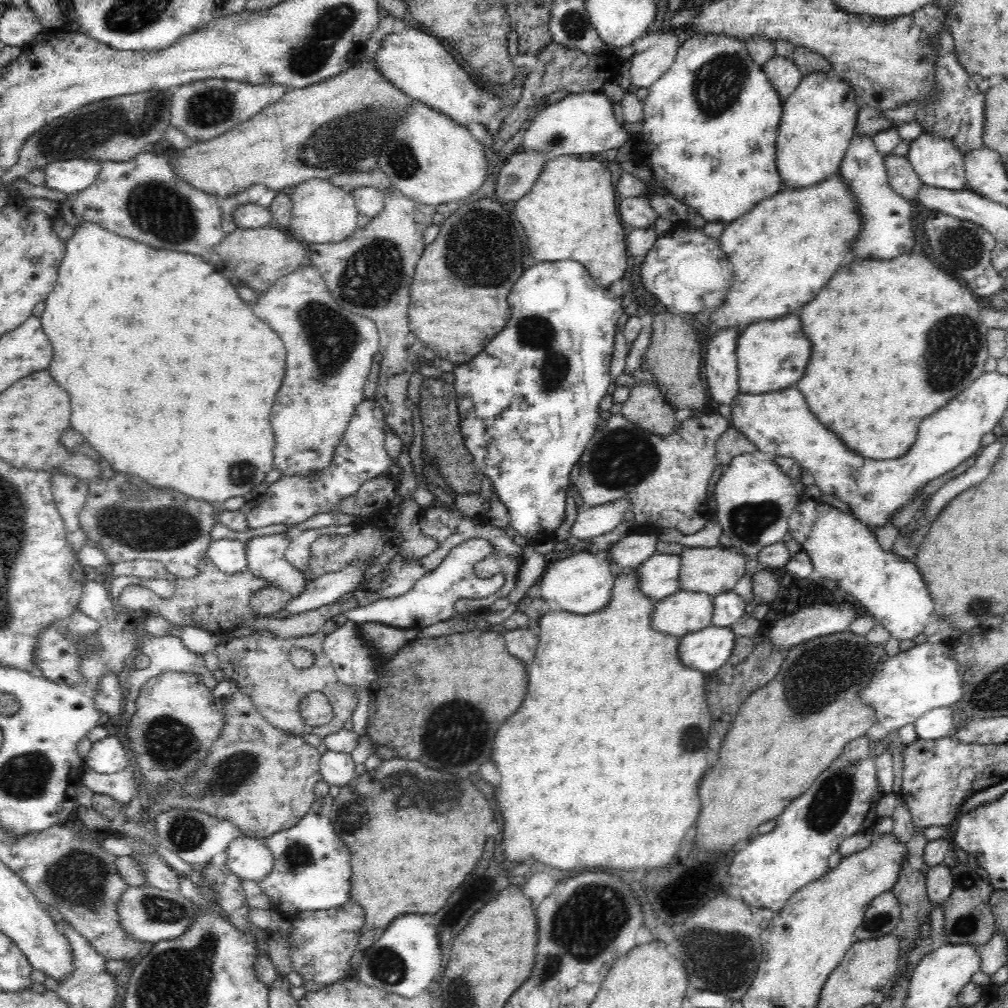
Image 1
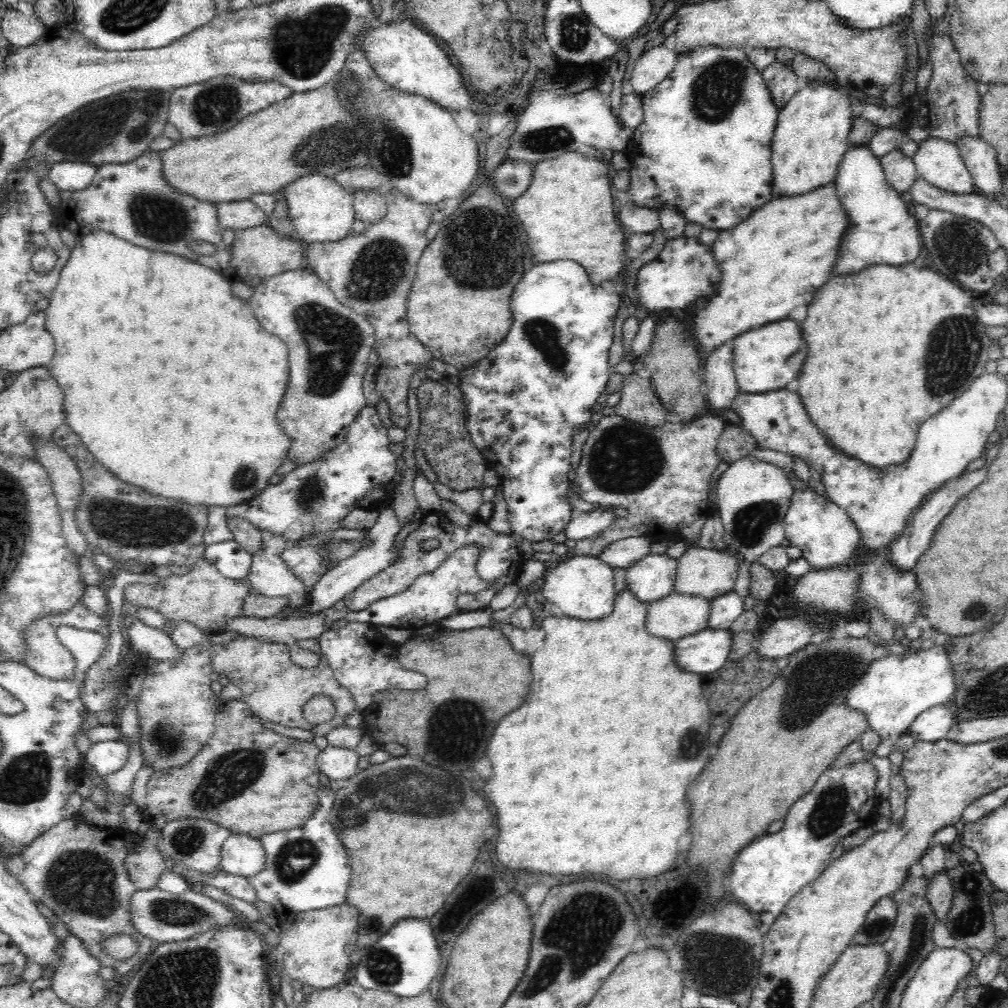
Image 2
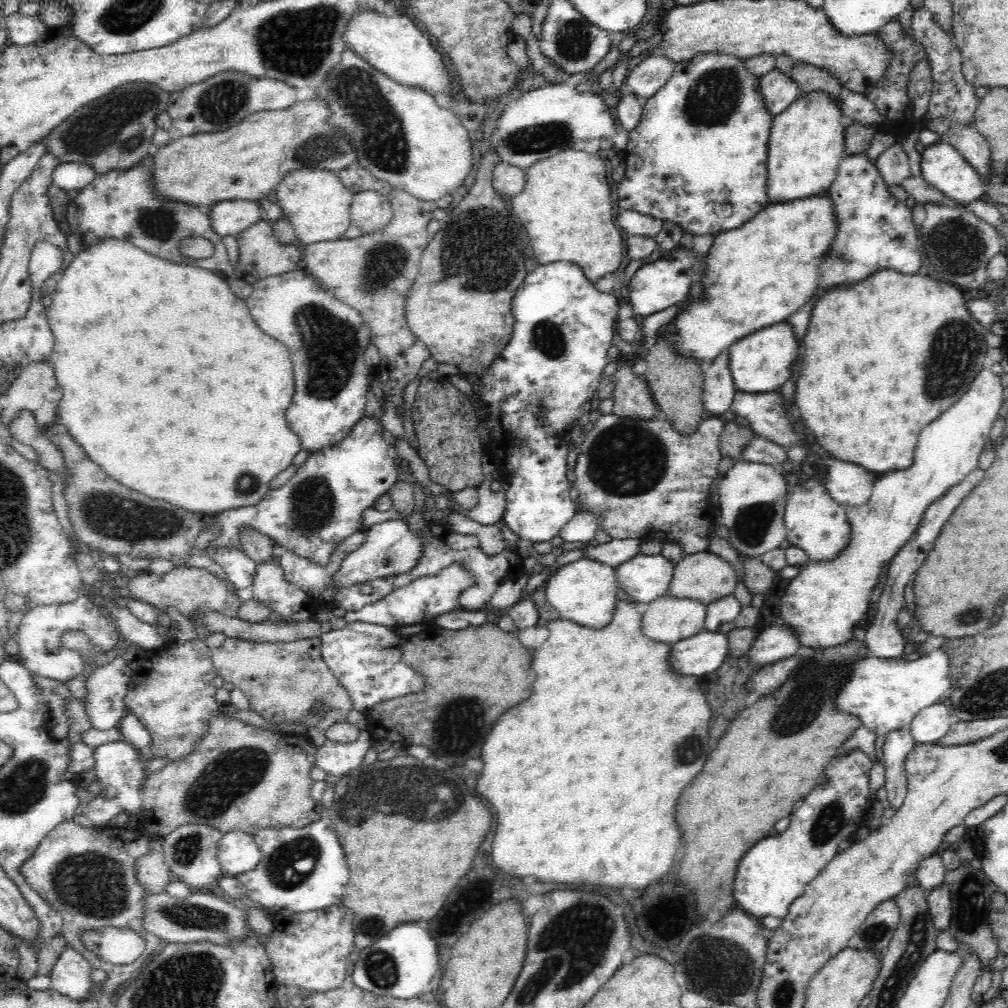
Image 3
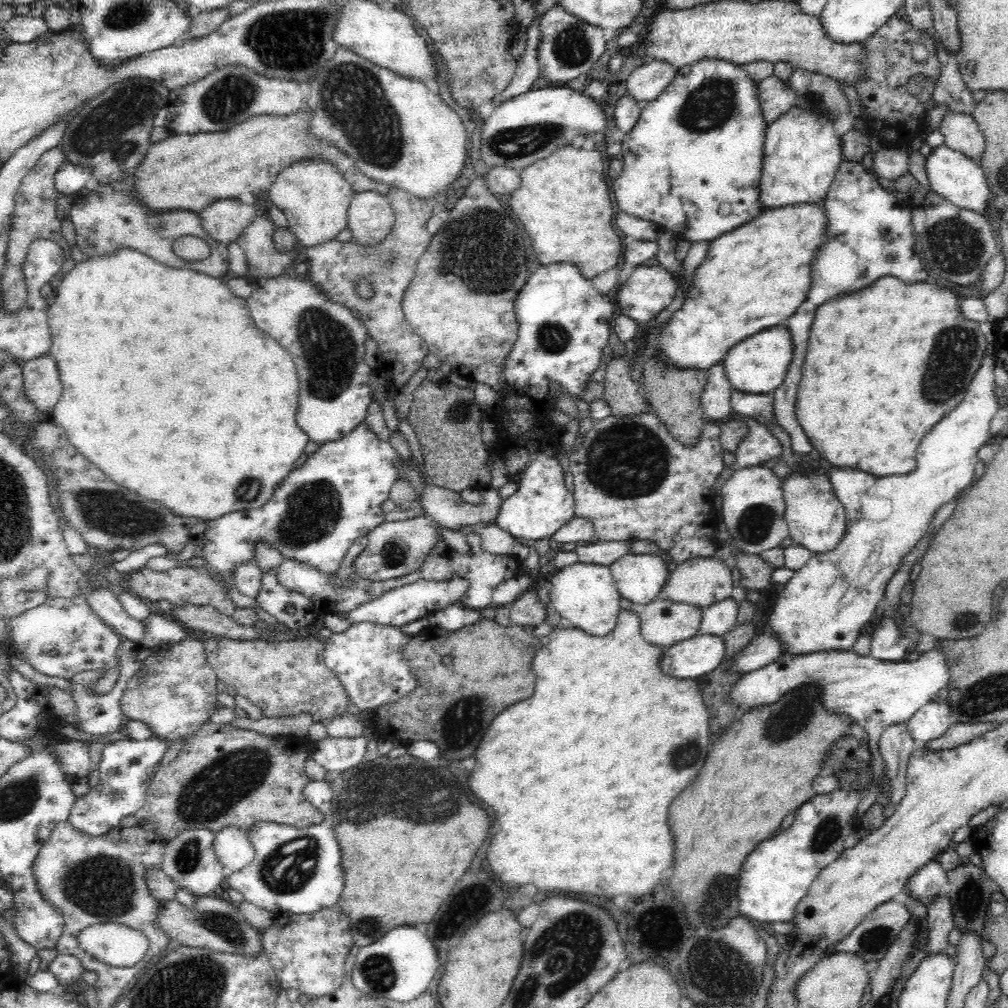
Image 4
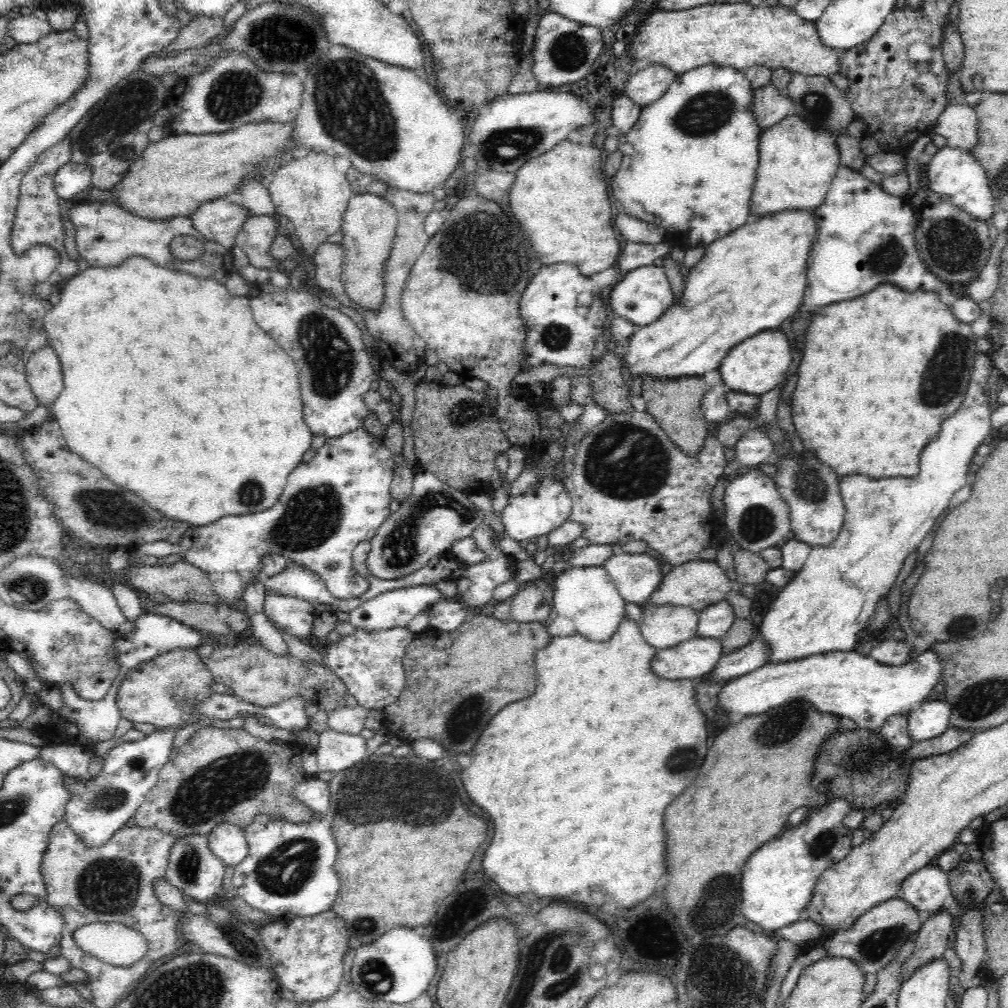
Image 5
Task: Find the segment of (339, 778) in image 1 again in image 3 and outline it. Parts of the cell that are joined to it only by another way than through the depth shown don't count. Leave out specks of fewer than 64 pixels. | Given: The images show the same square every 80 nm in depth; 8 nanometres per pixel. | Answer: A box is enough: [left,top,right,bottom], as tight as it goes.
[315,730,374,777]

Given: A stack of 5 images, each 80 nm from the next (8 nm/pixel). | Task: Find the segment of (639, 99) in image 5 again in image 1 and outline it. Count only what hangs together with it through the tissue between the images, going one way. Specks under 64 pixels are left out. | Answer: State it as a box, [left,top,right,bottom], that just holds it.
[631,28,680,88]

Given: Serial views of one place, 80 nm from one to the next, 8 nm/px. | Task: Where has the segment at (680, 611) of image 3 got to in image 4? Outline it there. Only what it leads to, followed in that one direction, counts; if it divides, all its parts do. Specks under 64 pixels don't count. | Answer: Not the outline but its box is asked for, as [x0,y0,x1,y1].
[640,597,702,647]

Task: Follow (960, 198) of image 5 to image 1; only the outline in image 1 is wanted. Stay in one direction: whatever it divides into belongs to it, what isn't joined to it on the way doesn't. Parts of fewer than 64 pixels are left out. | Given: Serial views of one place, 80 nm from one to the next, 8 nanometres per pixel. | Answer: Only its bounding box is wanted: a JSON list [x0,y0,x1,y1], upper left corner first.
[905,132,967,191]

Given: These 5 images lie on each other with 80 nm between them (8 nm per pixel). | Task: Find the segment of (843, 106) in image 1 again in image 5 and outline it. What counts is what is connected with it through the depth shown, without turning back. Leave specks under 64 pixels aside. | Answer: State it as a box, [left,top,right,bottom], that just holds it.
[750,112,840,219]

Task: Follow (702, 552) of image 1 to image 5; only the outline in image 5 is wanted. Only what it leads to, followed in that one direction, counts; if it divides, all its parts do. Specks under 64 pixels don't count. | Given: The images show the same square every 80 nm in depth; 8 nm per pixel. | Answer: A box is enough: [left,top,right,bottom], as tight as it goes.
[647,560,731,611]

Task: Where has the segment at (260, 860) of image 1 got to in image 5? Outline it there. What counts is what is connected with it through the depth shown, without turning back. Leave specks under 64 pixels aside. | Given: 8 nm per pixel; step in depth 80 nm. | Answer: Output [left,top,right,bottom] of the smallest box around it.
[209,823,249,867]

